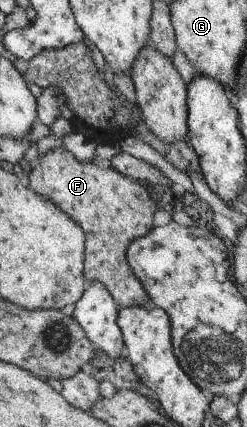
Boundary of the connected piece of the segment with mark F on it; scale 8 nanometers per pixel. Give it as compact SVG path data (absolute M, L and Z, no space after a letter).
M56 147L32 163L28 180L32 191L53 202L84 232L84 278L103 284L119 308L129 305L147 307L150 302L147 293L131 272L126 259L130 240L147 234L154 226L152 216L156 211L155 202L145 187L111 166L99 168L93 160L79 162L67 149Z

